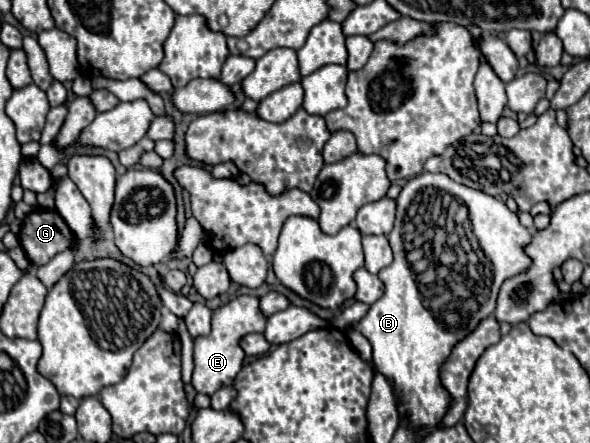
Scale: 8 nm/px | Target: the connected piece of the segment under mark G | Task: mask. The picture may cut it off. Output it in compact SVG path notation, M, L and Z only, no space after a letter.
M34 210L24 220L20 242L34 268L50 262L66 248L76 248L76 238L64 218L50 210Z

